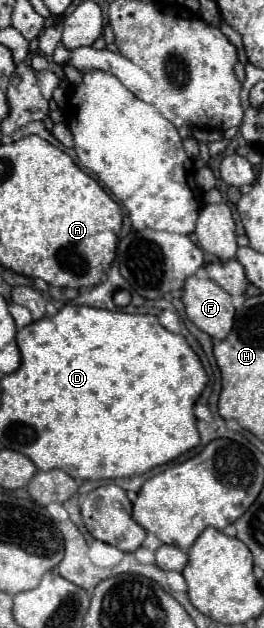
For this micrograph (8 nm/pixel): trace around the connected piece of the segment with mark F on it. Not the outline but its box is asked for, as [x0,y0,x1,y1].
[183,275,235,339]

